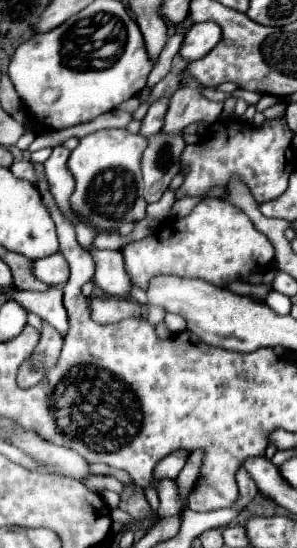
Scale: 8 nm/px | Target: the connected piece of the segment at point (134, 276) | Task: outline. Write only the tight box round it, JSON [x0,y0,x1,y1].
[121,198,275,290]

